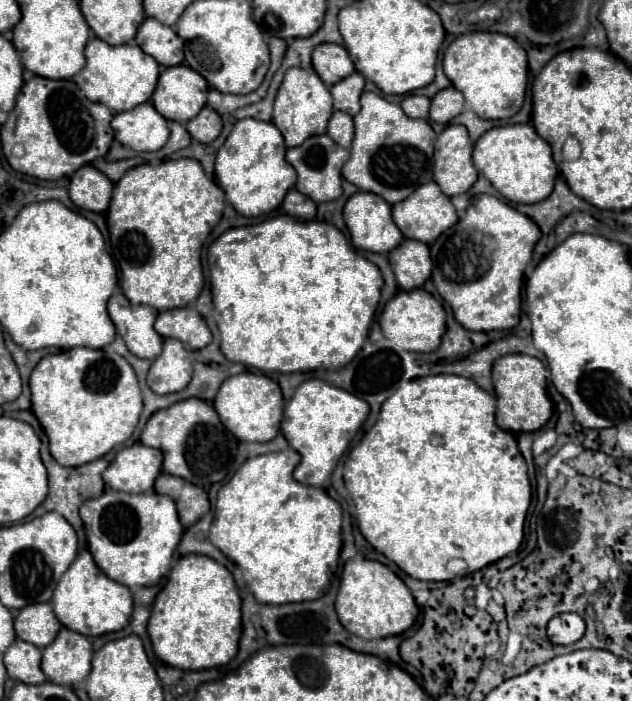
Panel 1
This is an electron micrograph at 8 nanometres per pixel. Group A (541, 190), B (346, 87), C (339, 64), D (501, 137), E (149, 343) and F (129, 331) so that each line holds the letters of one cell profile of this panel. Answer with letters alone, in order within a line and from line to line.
A D
B
C
E F

